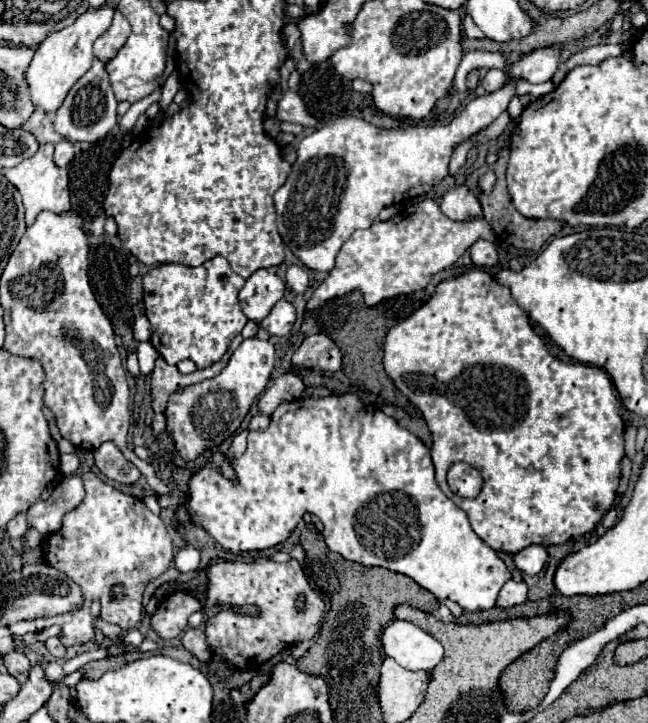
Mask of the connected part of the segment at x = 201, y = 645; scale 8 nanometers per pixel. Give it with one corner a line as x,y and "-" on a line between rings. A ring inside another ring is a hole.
187,628
183,634
183,646
195,654
201,662
209,660
207,652
207,642
205,642
205,630
203,628

